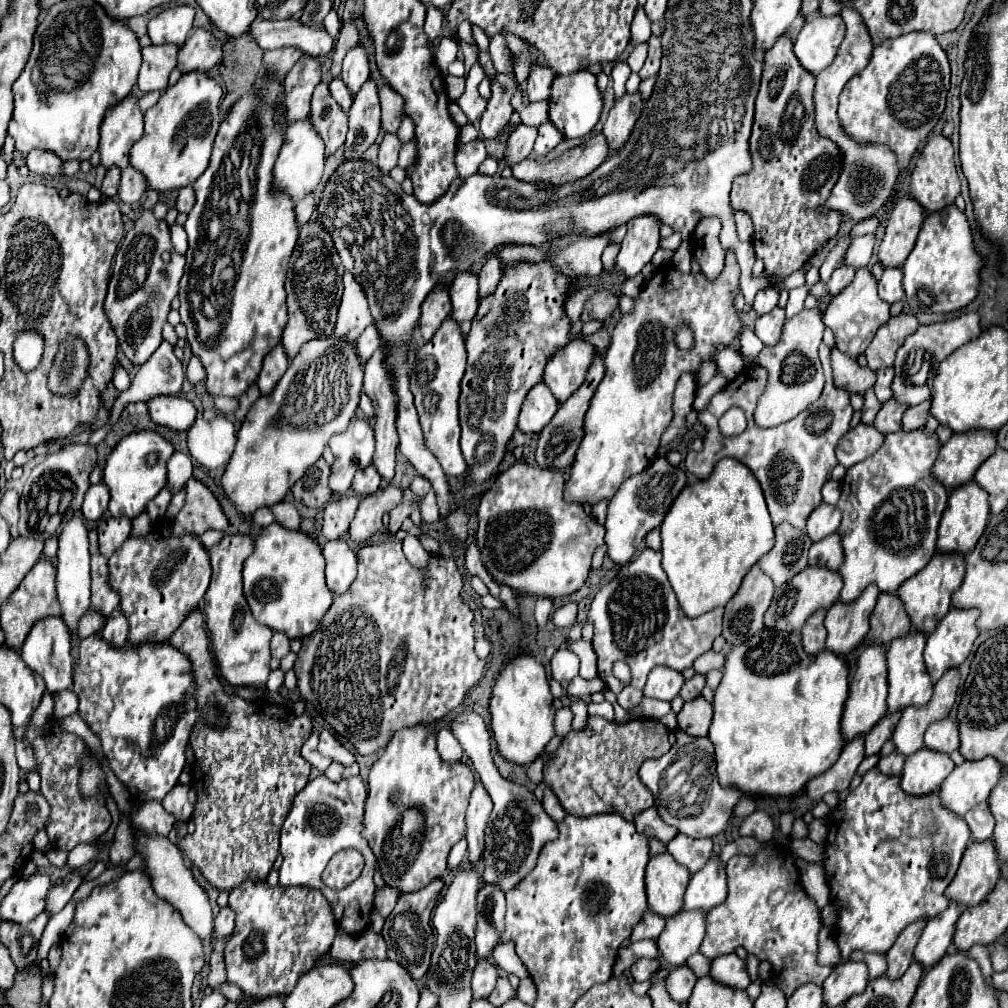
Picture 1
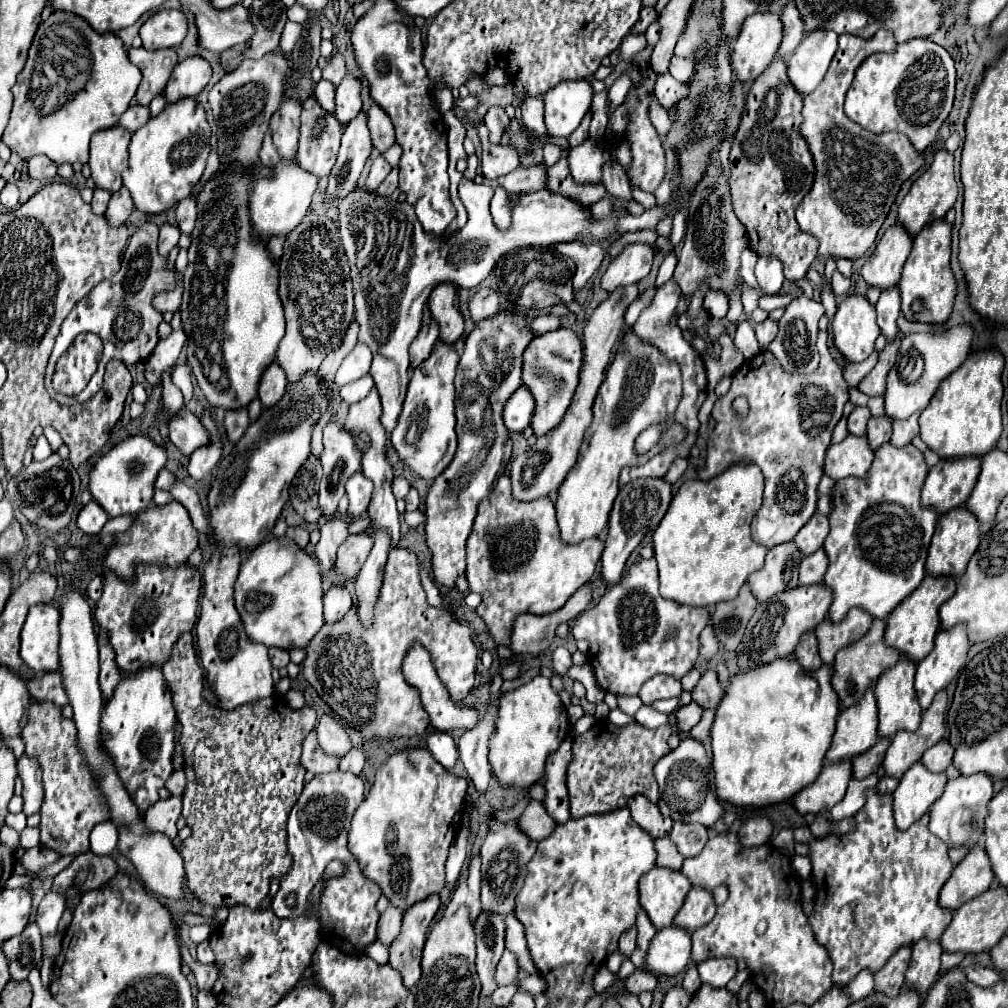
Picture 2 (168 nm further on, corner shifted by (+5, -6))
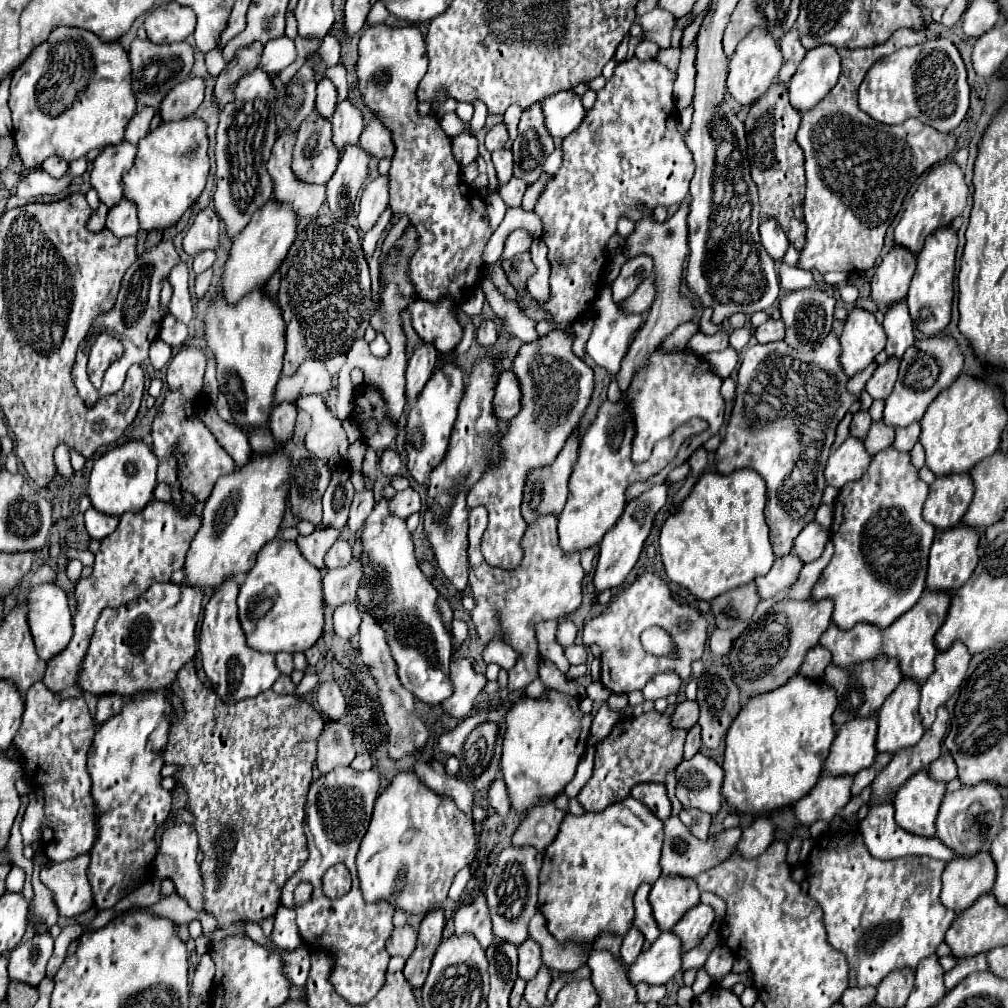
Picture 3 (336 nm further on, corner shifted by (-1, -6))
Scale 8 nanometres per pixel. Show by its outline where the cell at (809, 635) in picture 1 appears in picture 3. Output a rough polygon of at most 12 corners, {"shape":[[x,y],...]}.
{"shape":[[823,645],[807,651],[799,673],[819,681],[831,663]]}

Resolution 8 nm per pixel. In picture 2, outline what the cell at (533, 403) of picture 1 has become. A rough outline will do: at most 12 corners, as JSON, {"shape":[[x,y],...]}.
{"shape":[[519,387],[503,407],[509,431],[525,431],[533,415],[527,387]]}

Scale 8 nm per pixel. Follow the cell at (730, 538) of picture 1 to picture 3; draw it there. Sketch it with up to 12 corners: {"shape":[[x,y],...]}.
{"shape":[[757,471],[701,475],[661,527],[667,577],[697,599],[765,575]]}

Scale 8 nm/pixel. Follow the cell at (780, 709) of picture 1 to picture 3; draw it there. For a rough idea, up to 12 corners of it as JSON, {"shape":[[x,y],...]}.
{"shape":[[835,691],[753,695],[725,737],[735,811],[797,803],[835,739]]}

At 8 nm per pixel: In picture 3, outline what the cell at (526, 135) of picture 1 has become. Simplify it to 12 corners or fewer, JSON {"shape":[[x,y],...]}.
{"shape":[[511,149],[493,151],[493,165],[499,183],[513,175]]}

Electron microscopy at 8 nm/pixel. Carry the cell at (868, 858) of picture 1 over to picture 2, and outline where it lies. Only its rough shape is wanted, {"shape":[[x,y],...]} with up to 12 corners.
{"shape":[[929,815],[809,843],[809,925],[833,981],[937,941],[953,871]]}

